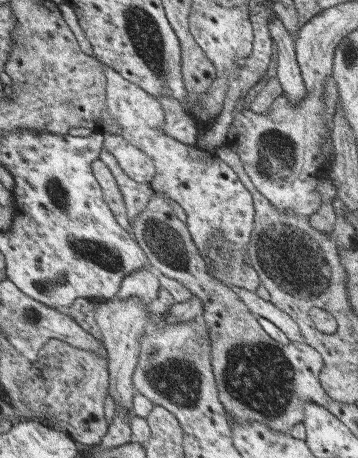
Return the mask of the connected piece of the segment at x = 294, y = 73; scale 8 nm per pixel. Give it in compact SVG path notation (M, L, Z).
M273 18L269 24L273 42L277 44L277 82L281 86L281 97L296 105L305 96L304 80L296 62L295 40L288 34L282 22Z

